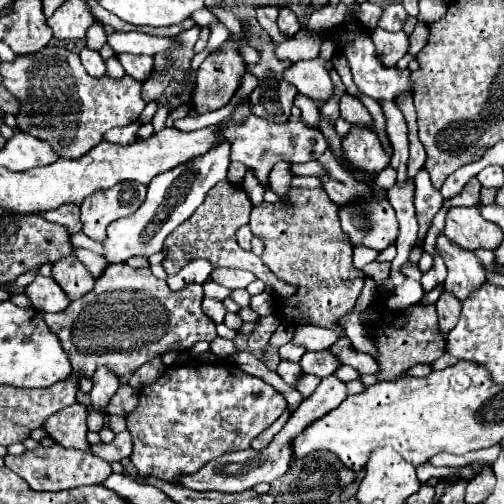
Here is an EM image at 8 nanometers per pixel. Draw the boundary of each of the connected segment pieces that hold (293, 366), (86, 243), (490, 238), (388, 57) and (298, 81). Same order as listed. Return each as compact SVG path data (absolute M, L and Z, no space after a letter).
M280 361L280 365L278 365L276 373L278 373L278 375L280 375L280 377L286 381L286 383L294 385L294 383L296 383L296 379L302 375L302 369L300 369L300 365L298 365L298 363Z
M80 231L76 234L72 234L70 236L70 241L72 241L72 244L76 248L85 248L85 249L91 250L95 253L98 253L99 255L104 254L104 249L103 249L101 243L90 239L82 231Z
M452 207L446 215L444 235L464 249L496 249L502 241L502 231L496 223L484 219L478 207Z
M376 27L372 31L372 41L374 41L376 51L378 51L384 65L396 65L398 59L402 59L408 53L408 47L410 47L408 33L404 33L404 31L388 33L380 27Z
M324 41L320 49L320 57L312 61L292 63L284 71L284 81L294 85L298 93L306 97L328 101L332 95L332 81L328 71L324 69L324 61L332 57L332 51L334 51L334 45L330 41Z

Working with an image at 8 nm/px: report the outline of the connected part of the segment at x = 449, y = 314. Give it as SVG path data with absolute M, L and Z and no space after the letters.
M442 291L440 299L436 301L436 309L438 309L438 317L440 317L440 329L444 335L448 335L452 325L456 325L456 321L458 321L462 303L460 303L460 299L456 299L454 293Z

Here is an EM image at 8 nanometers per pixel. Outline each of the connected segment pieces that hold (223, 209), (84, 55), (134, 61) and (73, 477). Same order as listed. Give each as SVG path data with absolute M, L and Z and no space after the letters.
M228 181L218 183L216 187L212 187L208 191L208 197L204 199L204 203L192 213L192 217L188 221L184 221L180 227L176 227L164 243L164 261L162 267L168 275L176 275L188 261L196 259L196 257L206 257L212 261L214 267L228 267L236 269L246 269L250 273L254 273L258 279L262 279L266 283L266 291L272 295L280 295L280 297L290 297L294 287L292 285L284 285L282 279L276 279L276 275L262 263L260 257L256 257L254 253L242 249L236 243L236 229L248 223L248 215L252 211L252 203L246 195L246 191L242 189L242 185L234 185Z
M84 47L84 49L80 51L80 59L82 59L82 65L86 67L86 71L88 71L90 75L100 77L100 75L104 75L104 73L106 73L104 59L100 57L100 53L98 53L98 51Z
M118 55L126 75L136 77L138 81L146 81L152 75L152 65L154 65L154 57L148 55Z
M62 445L36 447L18 457L6 455L4 461L6 461L8 469L12 469L16 475L20 475L36 491L64 491L64 489L74 489L80 485L98 485L112 473L110 465L104 459L100 459L92 453L86 453L86 451L66 449Z

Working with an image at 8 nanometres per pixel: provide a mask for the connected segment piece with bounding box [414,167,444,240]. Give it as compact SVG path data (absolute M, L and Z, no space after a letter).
M422 167L414 177L414 206L419 224L418 240L424 239L434 216L442 208L444 199L430 183L428 169Z

